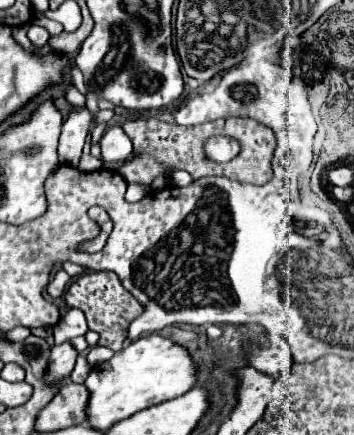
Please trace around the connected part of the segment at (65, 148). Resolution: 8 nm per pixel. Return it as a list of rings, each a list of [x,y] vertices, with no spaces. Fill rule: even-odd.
[[[85,106],[75,108],[71,112],[67,122],[63,124],[61,138],[59,138],[59,162],[61,164],[69,164],[69,166],[79,164],[81,150],[83,150],[87,130],[89,130],[89,122],[91,122],[91,114]]]

